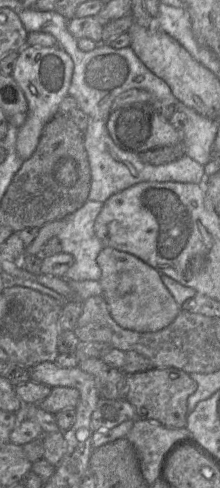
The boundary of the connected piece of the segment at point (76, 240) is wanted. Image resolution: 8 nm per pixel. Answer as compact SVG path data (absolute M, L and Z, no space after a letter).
M87 200L82 207L61 219L62 228L56 237L61 242L62 252L74 259L63 277L65 280L100 280L101 269L96 259L104 246L94 233L94 223L102 207L102 202Z

